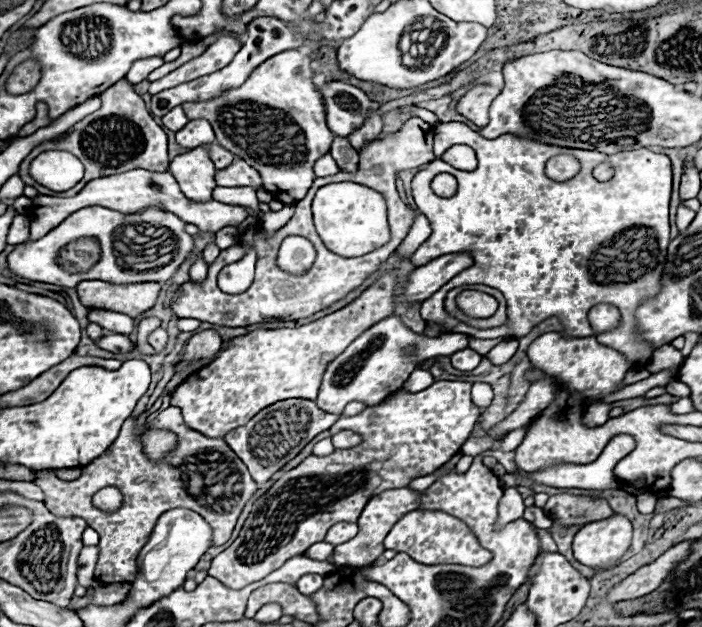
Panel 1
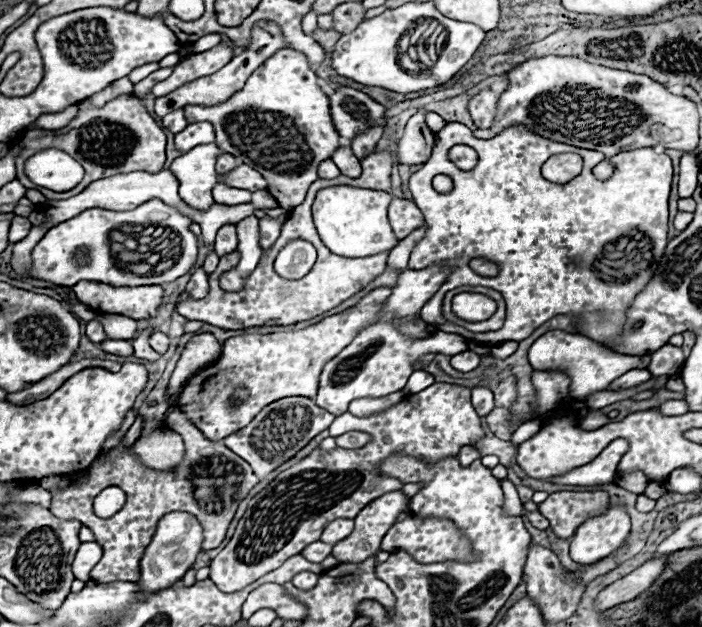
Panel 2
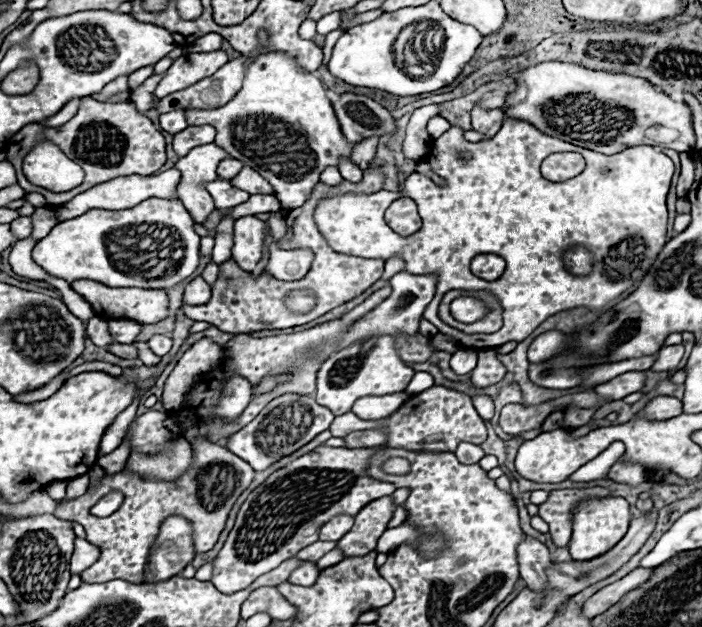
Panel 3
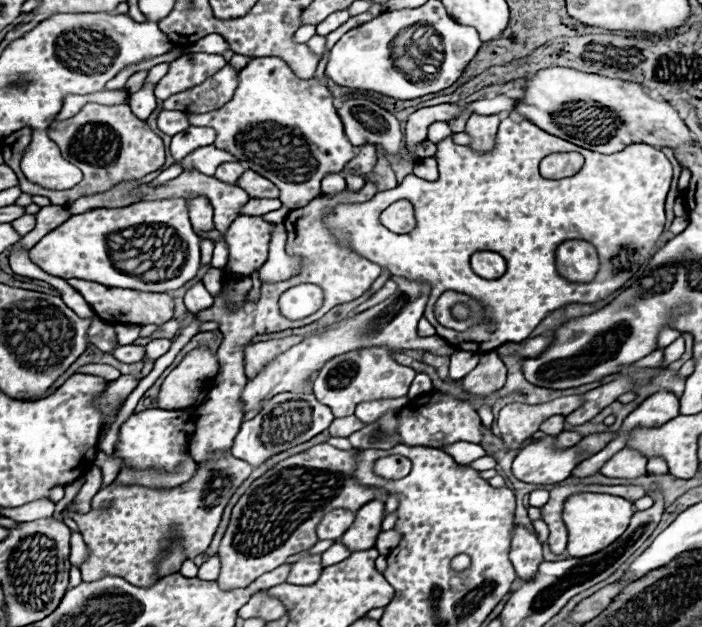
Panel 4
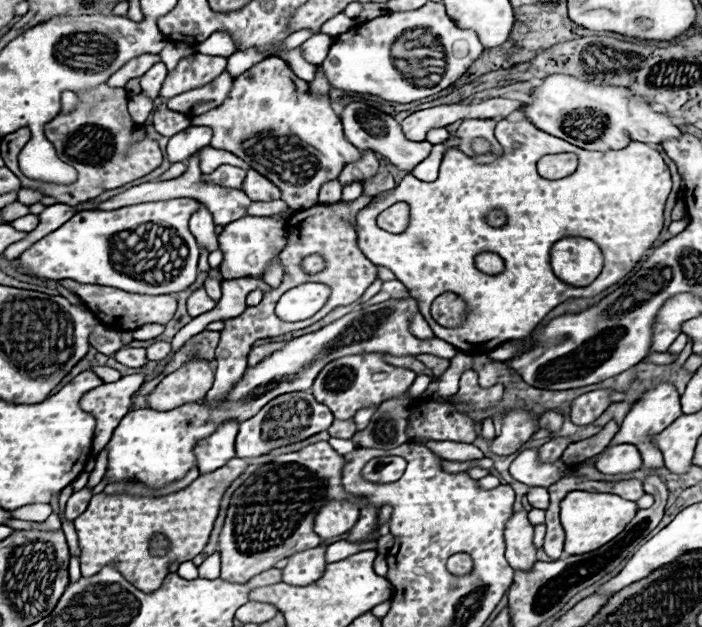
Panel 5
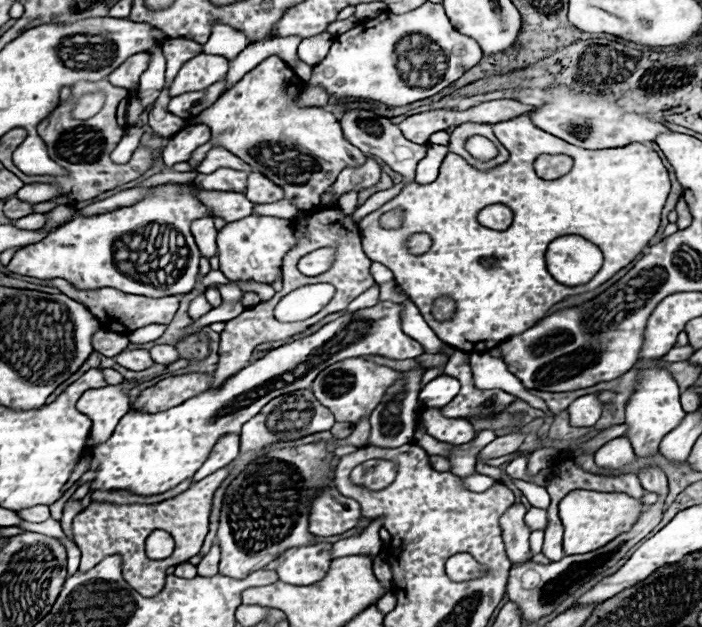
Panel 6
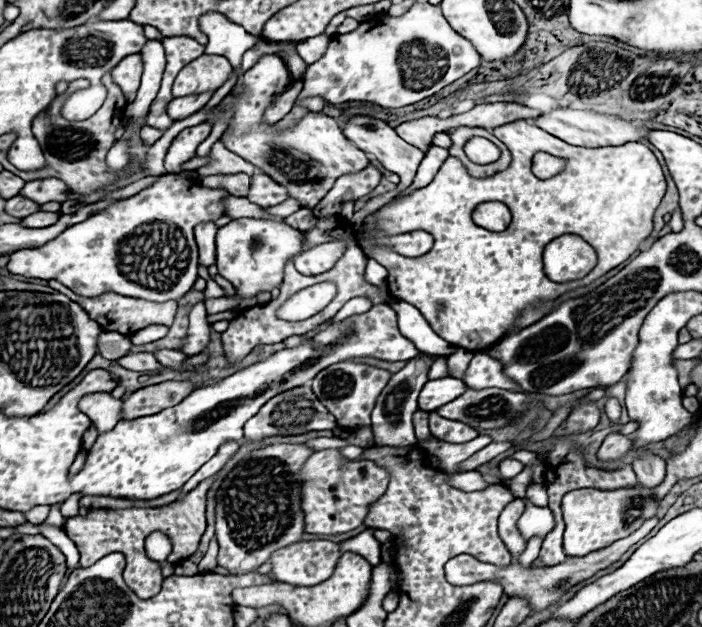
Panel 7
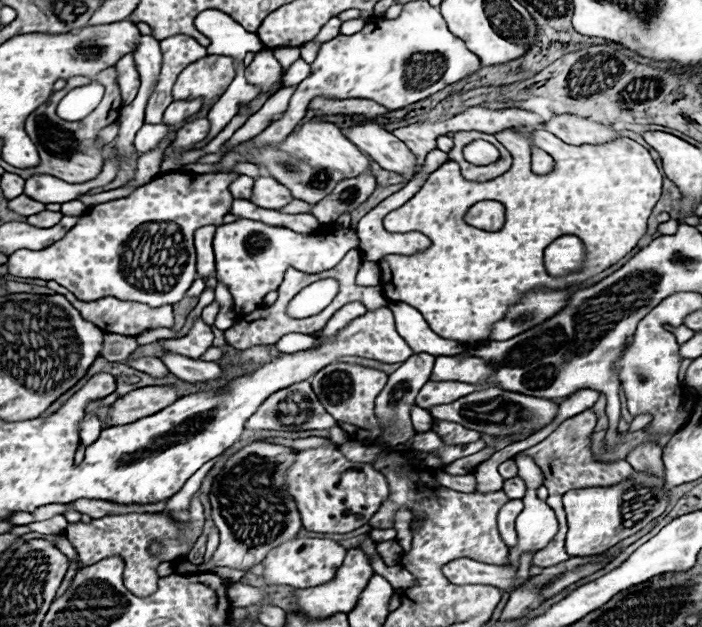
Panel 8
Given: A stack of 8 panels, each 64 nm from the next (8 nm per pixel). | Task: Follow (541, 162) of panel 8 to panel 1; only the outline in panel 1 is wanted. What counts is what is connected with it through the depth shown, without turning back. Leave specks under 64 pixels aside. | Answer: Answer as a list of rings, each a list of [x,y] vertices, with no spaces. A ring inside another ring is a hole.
[[[554,156],[546,162],[546,176],[550,180],[562,182],[562,180],[570,180],[580,172],[580,162],[574,160],[574,156]]]

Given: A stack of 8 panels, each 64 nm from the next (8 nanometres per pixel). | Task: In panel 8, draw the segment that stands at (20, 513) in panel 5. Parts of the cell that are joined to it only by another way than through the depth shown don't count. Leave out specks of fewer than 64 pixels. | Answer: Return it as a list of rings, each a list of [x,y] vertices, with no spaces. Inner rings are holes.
[[[48,504],[48,506],[42,506],[34,512],[36,520],[48,520],[48,518],[54,518],[56,514],[66,514],[68,506],[66,504]]]

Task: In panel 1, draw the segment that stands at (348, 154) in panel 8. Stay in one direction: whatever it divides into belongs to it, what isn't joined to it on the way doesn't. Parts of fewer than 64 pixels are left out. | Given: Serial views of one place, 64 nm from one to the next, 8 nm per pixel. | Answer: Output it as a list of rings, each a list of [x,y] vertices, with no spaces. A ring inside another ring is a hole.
[[[300,50],[280,52],[262,62],[240,88],[228,90],[210,102],[184,104],[188,120],[210,120],[218,144],[256,168],[264,182],[262,188],[272,192],[276,200],[286,206],[306,196],[316,178],[316,160],[328,154],[334,142],[334,134],[326,124],[322,94],[312,84],[314,72],[310,62],[310,56]]]

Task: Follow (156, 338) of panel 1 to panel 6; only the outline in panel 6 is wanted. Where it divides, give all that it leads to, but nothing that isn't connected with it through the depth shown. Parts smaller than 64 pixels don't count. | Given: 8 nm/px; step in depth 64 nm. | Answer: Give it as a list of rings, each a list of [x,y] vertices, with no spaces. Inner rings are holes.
[[[154,346],[150,350],[150,356],[156,360],[156,364],[164,364],[164,366],[178,360],[178,352],[174,346]]]

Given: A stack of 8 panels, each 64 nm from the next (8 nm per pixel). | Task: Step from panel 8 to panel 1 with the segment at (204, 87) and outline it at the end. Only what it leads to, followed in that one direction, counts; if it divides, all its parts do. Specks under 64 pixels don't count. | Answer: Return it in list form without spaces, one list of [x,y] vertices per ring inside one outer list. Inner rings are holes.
[[[230,34],[220,36],[210,48],[206,48],[206,52],[202,56],[188,60],[186,64],[182,64],[180,68],[170,72],[168,76],[152,82],[150,94],[158,94],[158,92],[164,92],[164,90],[174,88],[178,84],[184,84],[184,82],[190,82],[200,76],[216,72],[216,70],[224,68],[226,64],[230,64],[230,60],[236,56],[238,50],[240,50],[240,38],[230,36]]]

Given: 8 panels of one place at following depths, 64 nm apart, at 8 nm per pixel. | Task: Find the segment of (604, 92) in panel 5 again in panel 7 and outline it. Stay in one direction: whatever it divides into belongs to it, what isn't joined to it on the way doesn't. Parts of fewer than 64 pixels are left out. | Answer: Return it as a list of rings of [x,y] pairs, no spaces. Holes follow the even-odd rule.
[[[552,110],[540,118],[534,120],[534,124],[550,134],[554,134],[556,138],[572,144],[572,146],[614,146],[614,144],[624,144],[624,142],[636,142],[638,138],[646,138],[646,132],[650,132],[648,128],[636,128],[634,122],[626,122],[620,118],[612,118],[612,116],[600,116],[600,114],[582,114],[580,110]]]

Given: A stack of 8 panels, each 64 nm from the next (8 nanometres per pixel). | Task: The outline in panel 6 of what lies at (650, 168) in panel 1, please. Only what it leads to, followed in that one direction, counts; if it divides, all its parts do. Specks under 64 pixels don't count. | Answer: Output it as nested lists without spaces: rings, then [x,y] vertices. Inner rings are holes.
[[[518,116],[514,120],[498,122],[494,126],[496,138],[508,148],[510,158],[506,164],[496,166],[490,172],[478,172],[470,164],[466,164],[458,154],[448,154],[446,160],[442,162],[440,174],[432,184],[416,184],[410,182],[396,198],[386,202],[382,208],[376,212],[368,214],[358,226],[360,226],[360,236],[362,236],[362,246],[364,252],[370,260],[380,262],[388,266],[394,274],[396,284],[402,288],[404,294],[408,294],[410,302],[414,302],[420,312],[424,312],[426,322],[434,332],[438,334],[440,340],[446,344],[466,350],[466,352],[488,352],[490,348],[498,346],[502,340],[522,334],[526,328],[536,324],[546,316],[550,306],[556,302],[564,300],[566,296],[572,294],[582,294],[588,292],[608,278],[612,278],[618,270],[628,266],[638,254],[642,254],[642,248],[650,242],[650,238],[656,234],[660,226],[660,212],[666,202],[666,196],[670,192],[670,180],[668,172],[660,160],[660,156],[640,144],[632,142],[622,148],[602,148],[602,150],[586,150],[572,146],[540,128],[536,128],[528,116]],[[540,152],[548,154],[568,154],[574,160],[574,166],[568,174],[556,180],[540,180],[534,172],[534,160],[538,158]],[[494,202],[506,204],[514,212],[514,220],[508,230],[496,232],[480,226],[476,222],[476,214]],[[390,208],[402,208],[402,224],[396,230],[386,230],[380,226],[380,216],[388,212]],[[426,232],[432,236],[432,248],[422,254],[422,256],[412,256],[406,250],[406,238],[410,234]],[[564,234],[578,234],[590,242],[594,242],[602,254],[604,254],[604,264],[600,272],[586,284],[580,286],[564,286],[556,280],[546,270],[544,262],[544,252],[546,246]],[[492,258],[494,264],[486,266],[482,260]],[[448,296],[456,302],[456,312],[450,320],[438,322],[432,316],[432,304],[434,300]]]

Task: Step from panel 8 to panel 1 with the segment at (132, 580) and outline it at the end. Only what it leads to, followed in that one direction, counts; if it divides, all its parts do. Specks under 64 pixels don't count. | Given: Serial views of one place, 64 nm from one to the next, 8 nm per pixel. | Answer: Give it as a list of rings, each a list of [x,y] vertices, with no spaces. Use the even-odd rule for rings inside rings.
[[[178,408],[160,412],[158,418],[146,426],[146,430],[150,428],[172,430],[178,434],[180,444],[164,464],[154,464],[144,456],[140,436],[134,434],[134,416],[130,416],[106,454],[84,466],[78,480],[60,480],[50,470],[36,474],[36,484],[46,492],[44,504],[52,514],[60,518],[84,518],[86,524],[100,534],[100,556],[94,570],[94,576],[100,582],[132,582],[136,578],[136,558],[150,538],[154,522],[172,508],[190,508],[198,512],[212,528],[212,546],[222,546],[230,538],[244,504],[258,488],[246,464],[230,450],[230,446],[224,440],[210,440],[188,428]],[[106,486],[116,486],[124,494],[122,508],[114,514],[100,512],[92,506],[92,496]]]

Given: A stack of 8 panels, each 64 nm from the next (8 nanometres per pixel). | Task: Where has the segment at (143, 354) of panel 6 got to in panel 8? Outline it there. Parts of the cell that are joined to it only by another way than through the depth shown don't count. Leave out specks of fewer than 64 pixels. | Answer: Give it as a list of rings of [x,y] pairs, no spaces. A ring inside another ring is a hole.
[[[138,358],[138,360],[128,360],[126,364],[140,370],[140,372],[150,374],[152,378],[166,378],[170,374],[160,358]]]

